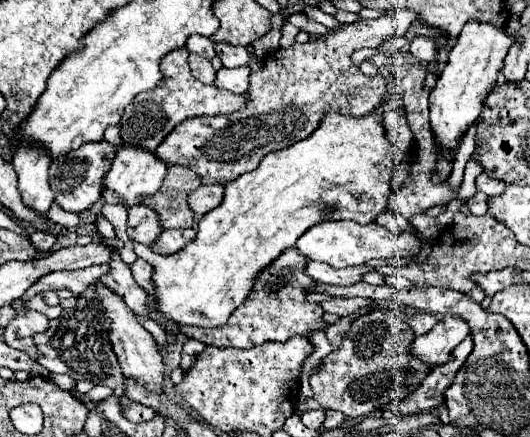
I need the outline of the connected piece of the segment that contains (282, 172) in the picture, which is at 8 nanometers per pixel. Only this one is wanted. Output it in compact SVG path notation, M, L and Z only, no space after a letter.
M374 109L364 117L328 111L328 115L322 117L318 129L310 137L286 149L268 153L254 171L226 183L222 203L198 221L196 239L188 243L184 251L164 257L156 255L142 243L134 243L136 255L146 259L154 267L152 283L156 293L152 295L150 303L152 313L156 313L154 319L158 321L160 317L164 327L176 327L164 329L166 335L172 337L176 337L180 327L186 325L204 329L224 325L228 317L246 301L256 277L286 249L294 247L296 239L304 235L304 231L308 231L312 225L338 219L352 219L360 225L376 221L376 217L386 209L390 197L390 179L396 171L396 165L398 161L394 145L390 143L388 131L384 127L382 109Z

